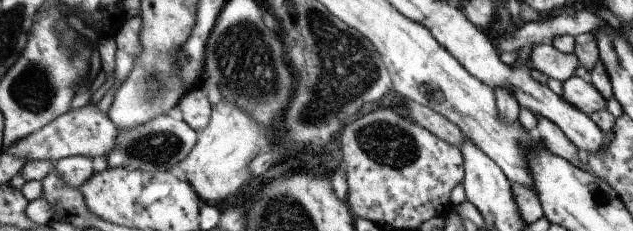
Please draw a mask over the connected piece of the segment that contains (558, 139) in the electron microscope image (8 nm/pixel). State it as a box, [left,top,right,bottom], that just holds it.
[535,114,591,171]

